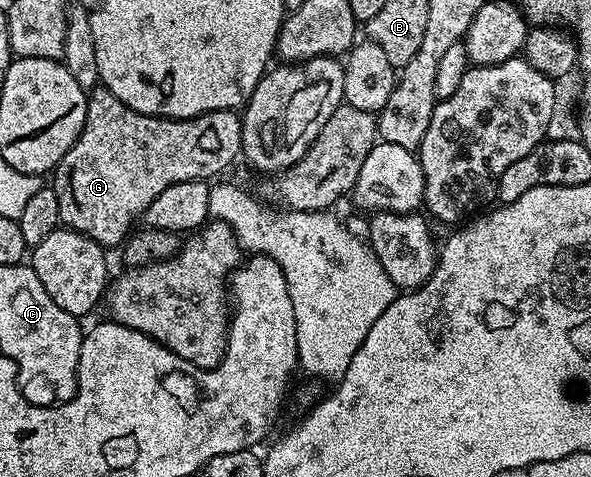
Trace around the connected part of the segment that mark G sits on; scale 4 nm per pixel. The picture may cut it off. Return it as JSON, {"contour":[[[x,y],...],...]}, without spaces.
{"contour":[[[100,84],[87,95],[83,131],[53,171],[57,204],[61,204],[60,223],[68,230],[89,236],[104,248],[122,247],[149,204],[153,204],[169,184],[181,184],[181,180],[214,179],[219,176],[214,174],[221,173],[235,157],[240,157],[242,148],[243,120],[234,110],[218,110],[196,118],[158,118],[138,114],[133,108],[121,104],[113,92]]]}

